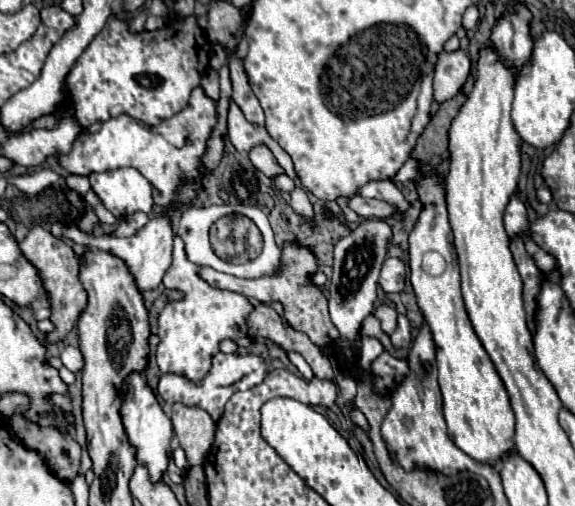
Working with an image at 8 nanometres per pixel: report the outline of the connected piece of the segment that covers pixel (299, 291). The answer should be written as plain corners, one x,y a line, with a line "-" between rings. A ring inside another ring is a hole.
286,244
282,248
282,270
276,276
268,276
268,278
256,278
256,280
242,280
230,274
222,274
216,272
214,268
202,268
200,276
202,280
206,280
210,286
220,288
220,290
230,290
230,292
240,292
248,298
256,298
258,302
280,302
284,306
284,316
288,320
288,324
294,330
302,330
310,336
310,340
314,344
318,344
326,354
334,354
334,356
344,356
350,362
354,362
354,352
350,348
350,344
346,340
340,338
338,330
334,328
334,324
330,322
328,316
328,302
322,294
322,290
314,284
308,282
308,276
312,276
316,272
316,258
306,250
306,248
298,248
294,244

